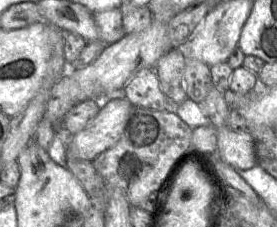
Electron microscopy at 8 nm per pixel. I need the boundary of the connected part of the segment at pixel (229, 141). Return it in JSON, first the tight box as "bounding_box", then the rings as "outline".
{"bounding_box":[211,123,257,169],"outline":[[[211,123],[217,132],[217,153],[229,165],[239,169],[250,169],[257,164],[255,143],[250,132],[236,132],[229,127],[216,126]]]}

